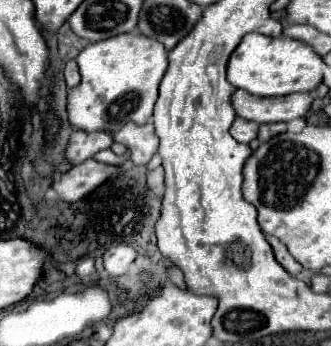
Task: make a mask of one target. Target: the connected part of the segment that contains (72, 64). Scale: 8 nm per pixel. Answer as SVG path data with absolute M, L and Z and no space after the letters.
M68 61L68 63L66 63L64 77L66 77L66 85L68 85L70 89L80 83L80 73L78 73L78 67L76 67L76 61Z

